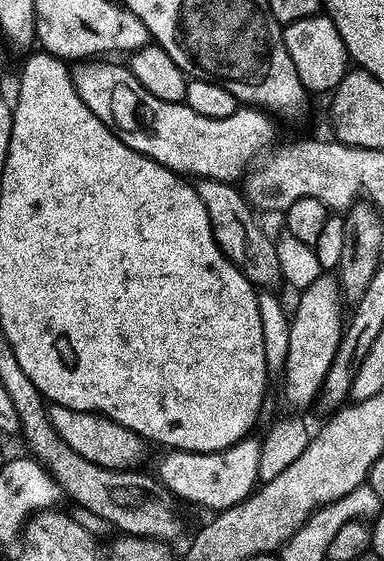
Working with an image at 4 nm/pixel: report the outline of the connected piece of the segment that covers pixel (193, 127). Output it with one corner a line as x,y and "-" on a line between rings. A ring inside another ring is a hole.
184,102
184,110
174,112
174,126
160,126
156,134
148,134
144,140
156,140
154,160
173,172
194,178
206,172
203,180
213,180
215,176
237,176
242,180
251,167
250,162
265,148
273,146
273,123
275,121
267,113
249,106
243,107
232,118
213,120
196,114
196,110

